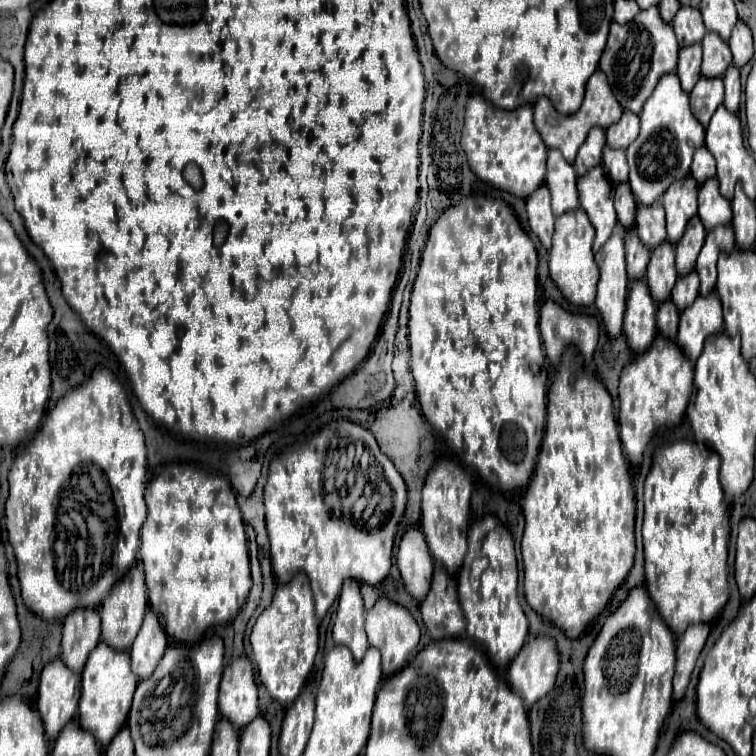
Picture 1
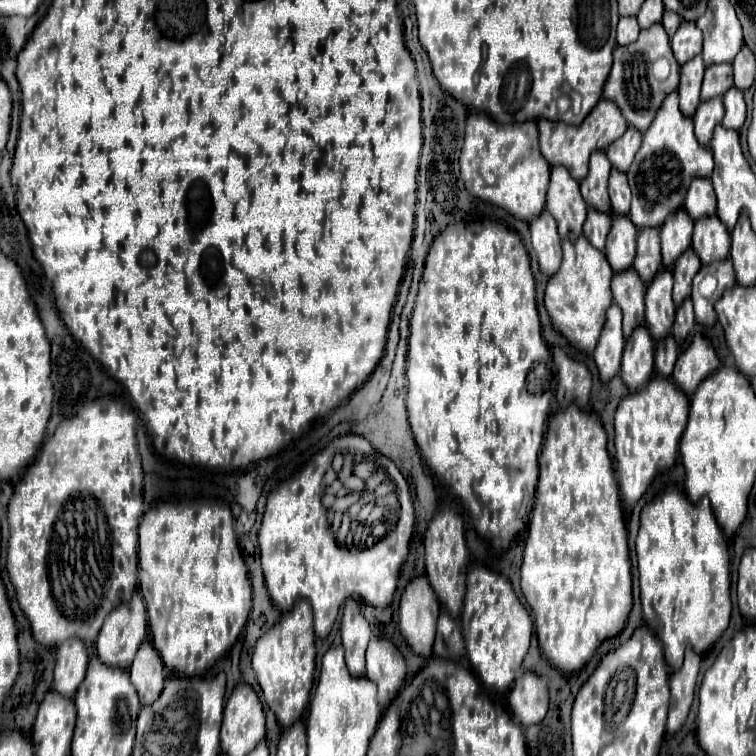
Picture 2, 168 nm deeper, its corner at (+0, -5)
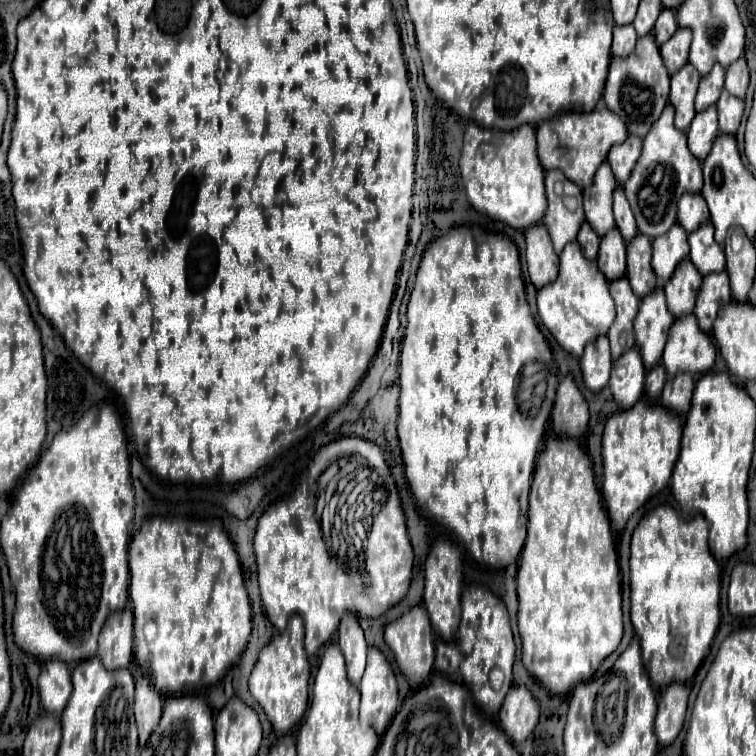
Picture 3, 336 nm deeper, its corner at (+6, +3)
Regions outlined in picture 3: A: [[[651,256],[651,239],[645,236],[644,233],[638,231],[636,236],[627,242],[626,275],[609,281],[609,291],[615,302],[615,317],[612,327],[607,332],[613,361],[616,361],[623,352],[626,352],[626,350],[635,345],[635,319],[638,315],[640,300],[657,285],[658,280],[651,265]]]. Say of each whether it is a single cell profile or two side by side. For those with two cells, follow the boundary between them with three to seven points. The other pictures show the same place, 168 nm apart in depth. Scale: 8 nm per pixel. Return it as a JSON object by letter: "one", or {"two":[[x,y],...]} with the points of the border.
{"A":{"two":[[626,275],[631,289],[640,299]]}}

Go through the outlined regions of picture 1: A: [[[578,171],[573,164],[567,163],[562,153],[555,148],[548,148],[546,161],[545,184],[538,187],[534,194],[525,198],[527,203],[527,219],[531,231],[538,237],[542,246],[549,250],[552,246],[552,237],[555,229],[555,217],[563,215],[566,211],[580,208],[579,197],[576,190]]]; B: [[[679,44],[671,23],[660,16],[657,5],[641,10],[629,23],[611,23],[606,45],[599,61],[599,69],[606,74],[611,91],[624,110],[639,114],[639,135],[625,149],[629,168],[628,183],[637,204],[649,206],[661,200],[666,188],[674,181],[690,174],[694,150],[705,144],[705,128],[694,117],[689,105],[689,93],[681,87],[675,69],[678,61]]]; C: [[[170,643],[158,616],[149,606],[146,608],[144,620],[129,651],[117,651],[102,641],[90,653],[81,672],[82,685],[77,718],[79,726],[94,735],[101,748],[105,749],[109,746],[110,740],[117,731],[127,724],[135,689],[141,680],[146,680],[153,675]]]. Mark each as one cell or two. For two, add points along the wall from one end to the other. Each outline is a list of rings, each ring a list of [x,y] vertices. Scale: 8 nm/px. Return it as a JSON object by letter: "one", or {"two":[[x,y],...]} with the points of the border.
{"A":{"two":[[545,184],[551,194],[550,203],[552,213],[555,216]]},"B":{"two":[[674,72],[665,73],[657,81],[649,96],[643,102],[639,113]]},"C":{"two":[[129,651],[131,670],[140,680]]}}

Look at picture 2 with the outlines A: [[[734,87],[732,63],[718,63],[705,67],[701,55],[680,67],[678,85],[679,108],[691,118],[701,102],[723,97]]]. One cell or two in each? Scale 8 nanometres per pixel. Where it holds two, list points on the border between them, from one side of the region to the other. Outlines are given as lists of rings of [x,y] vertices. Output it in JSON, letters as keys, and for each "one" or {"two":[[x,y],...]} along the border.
{"A":{"two":[[705,67],[700,86],[701,101]]}}

